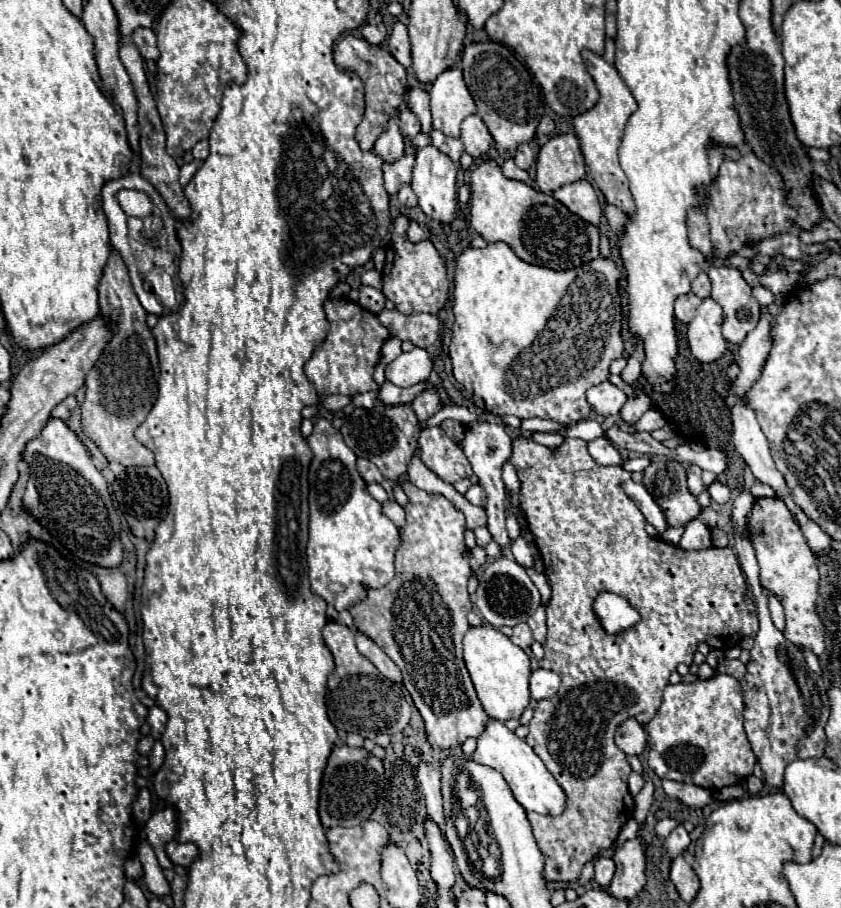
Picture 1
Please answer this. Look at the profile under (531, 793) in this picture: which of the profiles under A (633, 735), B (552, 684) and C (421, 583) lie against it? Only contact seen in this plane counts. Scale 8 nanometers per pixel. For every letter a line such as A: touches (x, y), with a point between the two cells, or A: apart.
A: apart
B: apart
C: touches (484, 727)

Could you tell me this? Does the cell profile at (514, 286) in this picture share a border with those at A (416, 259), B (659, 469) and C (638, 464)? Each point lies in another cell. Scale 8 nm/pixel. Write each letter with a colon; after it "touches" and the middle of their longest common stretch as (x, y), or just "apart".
A: touches (450, 292)
B: apart
C: apart

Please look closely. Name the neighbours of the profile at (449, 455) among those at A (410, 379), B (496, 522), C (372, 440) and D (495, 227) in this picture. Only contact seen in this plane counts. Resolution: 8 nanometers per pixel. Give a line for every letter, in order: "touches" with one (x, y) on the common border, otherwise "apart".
A: apart
B: touches (468, 460)
C: touches (418, 436)
D: apart

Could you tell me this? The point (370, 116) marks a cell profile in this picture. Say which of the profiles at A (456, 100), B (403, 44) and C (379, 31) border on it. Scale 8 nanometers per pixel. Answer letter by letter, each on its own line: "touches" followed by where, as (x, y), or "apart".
A: apart
B: touches (394, 58)
C: touches (368, 41)

